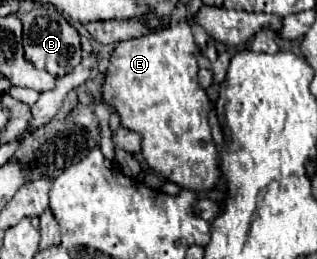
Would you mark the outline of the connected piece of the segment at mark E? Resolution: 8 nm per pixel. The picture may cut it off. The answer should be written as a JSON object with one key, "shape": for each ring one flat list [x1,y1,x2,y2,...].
{"shape":[[187,22,115,44,103,98,119,112,121,126,143,136,145,162,187,190,211,190,219,178,217,148,207,122,209,98,197,84,197,48]]}

